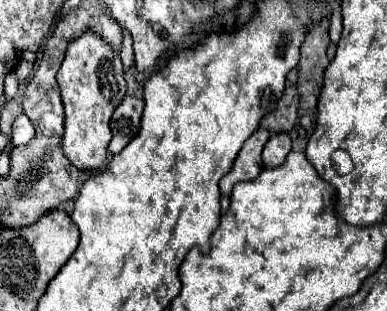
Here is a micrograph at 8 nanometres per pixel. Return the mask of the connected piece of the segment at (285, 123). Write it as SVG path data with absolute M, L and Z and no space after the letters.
M288 85L276 111L272 111L270 115L266 115L262 119L262 127L270 129L270 131L290 131L296 123L296 117L298 117L298 105L300 105L300 95L298 95L298 89L296 85Z

